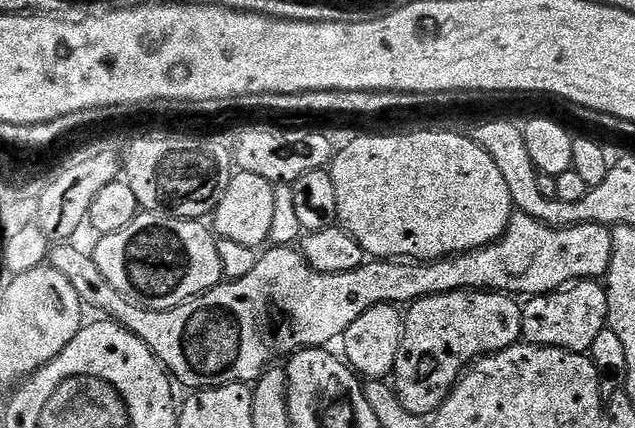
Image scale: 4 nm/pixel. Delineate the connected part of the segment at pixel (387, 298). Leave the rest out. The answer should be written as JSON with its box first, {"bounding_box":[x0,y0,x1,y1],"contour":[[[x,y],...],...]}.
{"bounding_box":[47,211,613,390],"contour":[[[514,211],[513,216],[509,220],[505,235],[502,236],[500,240],[496,240],[494,244],[477,248],[474,252],[460,252],[457,256],[446,256],[444,260],[431,260],[428,262],[398,262],[397,260],[374,259],[372,262],[361,264],[355,270],[340,272],[339,274],[327,274],[326,272],[315,271],[315,269],[306,262],[304,255],[302,255],[296,247],[273,246],[268,249],[270,252],[262,251],[260,255],[258,255],[257,261],[255,262],[255,270],[251,270],[251,274],[247,274],[247,278],[225,280],[222,283],[216,284],[209,292],[204,292],[201,296],[191,298],[186,304],[180,304],[171,310],[151,310],[150,308],[141,307],[140,304],[136,304],[133,300],[128,300],[123,294],[119,294],[119,290],[115,290],[115,286],[111,286],[111,282],[107,282],[107,278],[103,278],[99,266],[93,261],[92,255],[90,255],[88,251],[84,252],[83,249],[72,248],[72,246],[73,244],[69,242],[58,243],[56,247],[50,251],[47,260],[51,267],[55,270],[59,270],[59,274],[63,274],[63,278],[67,278],[67,282],[71,282],[71,286],[75,286],[75,294],[79,294],[82,305],[89,307],[90,304],[90,306],[97,311],[97,314],[120,324],[121,327],[129,332],[134,332],[135,335],[156,354],[161,365],[165,367],[170,377],[172,377],[178,385],[186,384],[189,390],[200,390],[202,388],[218,388],[224,384],[252,385],[254,382],[260,380],[262,372],[270,367],[271,361],[269,361],[269,359],[273,356],[273,343],[275,343],[276,340],[278,350],[285,352],[284,354],[292,354],[303,348],[325,348],[329,346],[332,340],[340,341],[342,337],[344,337],[345,331],[351,326],[351,322],[355,322],[355,318],[359,318],[359,314],[371,310],[371,306],[375,306],[376,304],[408,306],[412,304],[413,301],[422,300],[428,296],[438,296],[444,292],[464,292],[466,290],[508,292],[510,294],[516,294],[521,298],[532,298],[534,296],[546,296],[548,292],[556,292],[564,289],[566,286],[572,285],[579,280],[600,281],[602,278],[608,277],[609,274],[611,258],[613,257],[613,233],[604,224],[576,224],[570,228],[552,228],[546,224],[539,223],[535,218],[531,218],[527,214]]]}

